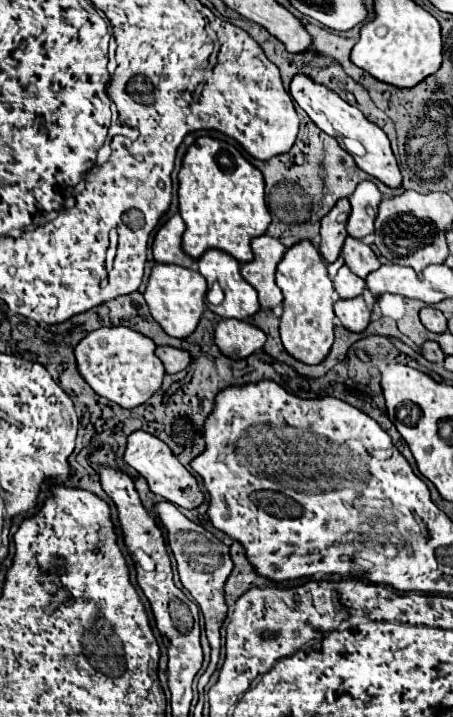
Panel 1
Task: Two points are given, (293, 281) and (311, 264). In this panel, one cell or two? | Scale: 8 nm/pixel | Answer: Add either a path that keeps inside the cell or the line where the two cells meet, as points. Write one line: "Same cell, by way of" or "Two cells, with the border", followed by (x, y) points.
Same cell, by way of (299, 270)

